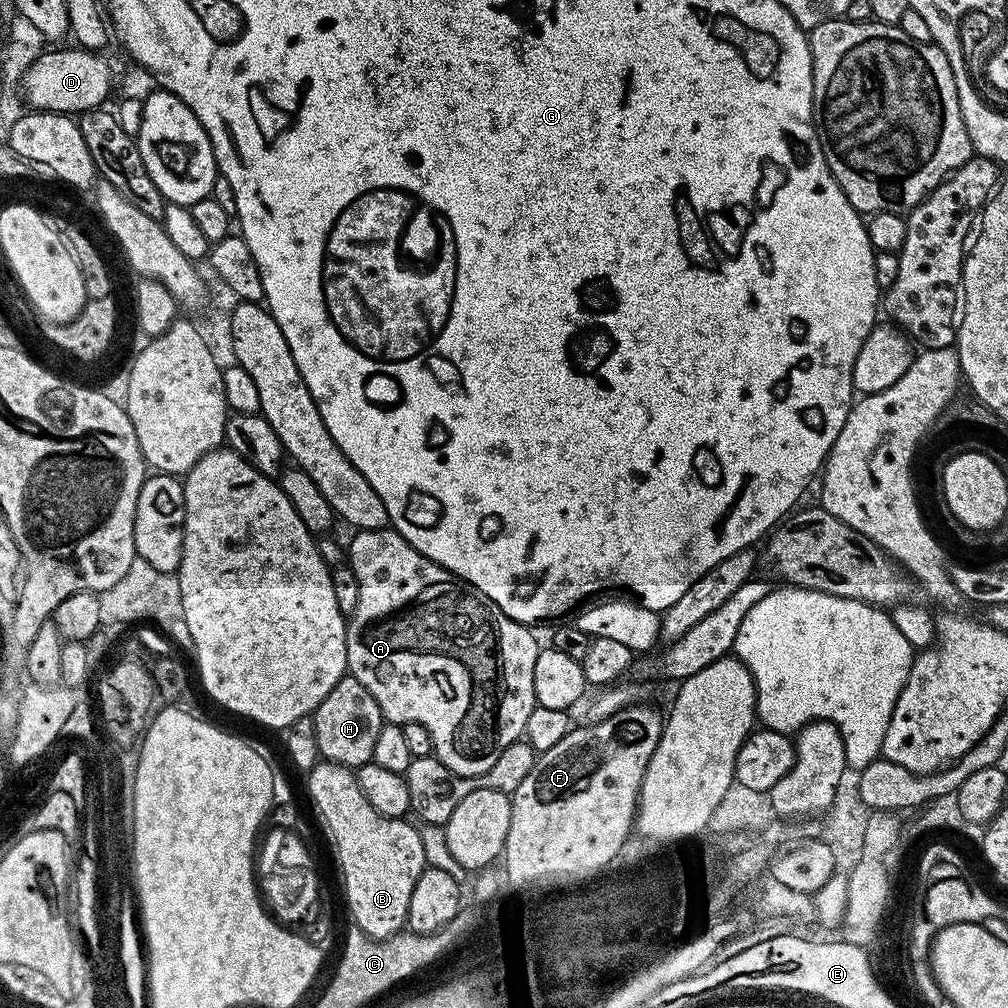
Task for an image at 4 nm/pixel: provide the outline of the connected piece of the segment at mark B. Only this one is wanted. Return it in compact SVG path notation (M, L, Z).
M319 762L307 773L308 796L312 799L312 808L324 827L324 836L336 855L336 864L340 867L340 876L344 879L344 896L348 899L348 908L352 911L355 927L371 936L374 940L385 940L395 936L407 925L407 911L410 910L410 898L415 883L424 873L427 865L426 854L420 829L415 823L407 824L407 819L395 820L389 816L378 814L370 802L366 802L366 794L362 794L362 786L358 786L355 771L340 764Z

